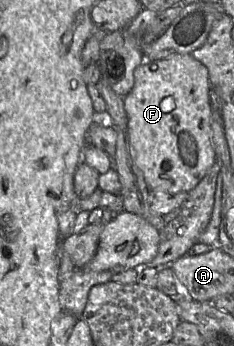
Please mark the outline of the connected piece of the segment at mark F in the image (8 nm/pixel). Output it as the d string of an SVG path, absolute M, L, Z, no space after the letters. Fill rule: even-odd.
M191 54L144 61L134 71L134 85L124 97L132 157L149 190L189 192L215 162L207 68Z

